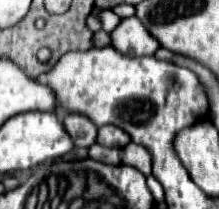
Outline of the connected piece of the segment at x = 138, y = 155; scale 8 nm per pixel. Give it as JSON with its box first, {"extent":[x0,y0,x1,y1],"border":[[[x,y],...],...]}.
{"extent":[120,142,152,176],"border":[[[130,142],[128,146],[124,146],[124,148],[120,150],[120,162],[138,168],[138,170],[140,170],[142,174],[146,174],[146,176],[150,176],[150,172],[152,172],[152,170],[150,170],[152,158],[150,158],[148,150],[144,150],[144,146],[134,144],[134,142]]]}

